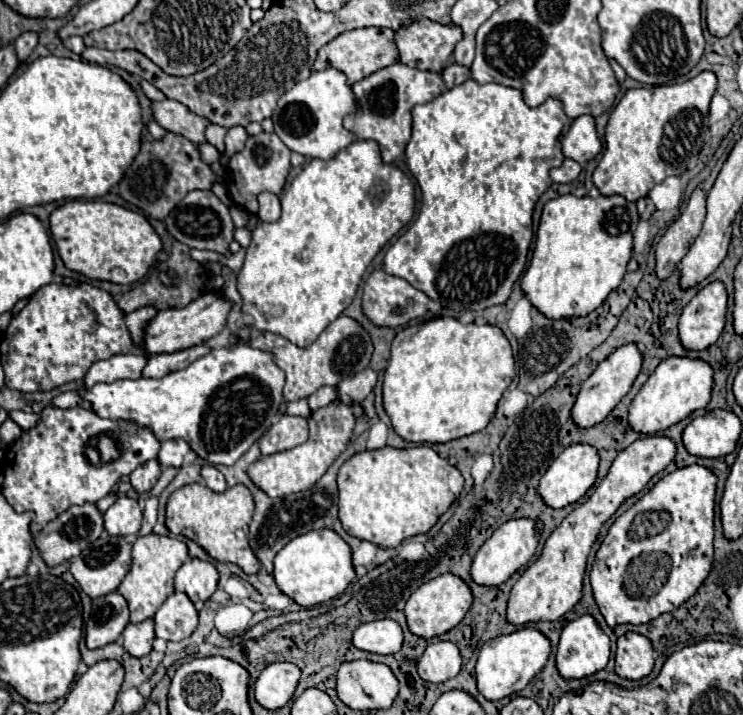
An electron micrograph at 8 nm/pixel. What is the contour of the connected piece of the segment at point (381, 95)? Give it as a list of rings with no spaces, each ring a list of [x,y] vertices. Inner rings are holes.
[[[394,63],[354,83],[352,89],[358,99],[358,109],[360,109],[356,117],[362,117],[362,131],[354,131],[356,137],[374,139],[380,145],[382,159],[386,163],[392,163],[398,155],[404,153],[410,141],[410,127],[412,127],[410,111],[414,105],[408,101],[408,95],[418,95],[420,103],[428,103],[440,93],[444,93],[446,85],[442,81],[442,73],[426,73],[420,69],[410,69],[408,65],[402,65],[402,63]]]

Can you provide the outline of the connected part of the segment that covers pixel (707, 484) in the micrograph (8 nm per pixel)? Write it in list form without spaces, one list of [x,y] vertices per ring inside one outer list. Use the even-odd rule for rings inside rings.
[[[688,465],[664,475],[642,499],[638,499],[626,513],[622,513],[608,535],[604,537],[596,561],[592,565],[590,583],[594,599],[610,627],[632,623],[642,625],[666,611],[678,609],[688,597],[692,597],[710,573],[714,557],[714,499],[718,477],[702,467]]]

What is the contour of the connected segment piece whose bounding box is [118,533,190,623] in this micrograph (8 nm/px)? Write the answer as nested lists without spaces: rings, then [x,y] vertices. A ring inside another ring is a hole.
[[[144,535],[138,537],[134,543],[132,551],[134,563],[130,573],[124,577],[124,581],[118,587],[118,593],[126,597],[128,607],[130,607],[130,621],[140,623],[148,617],[154,617],[158,607],[166,601],[170,593],[174,593],[174,575],[180,569],[180,565],[190,557],[188,547],[184,541],[168,537],[168,535]]]

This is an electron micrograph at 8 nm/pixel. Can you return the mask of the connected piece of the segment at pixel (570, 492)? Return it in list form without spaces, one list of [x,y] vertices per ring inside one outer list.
[[[570,445],[562,451],[562,455],[548,467],[548,471],[542,475],[540,479],[540,495],[542,499],[554,507],[554,509],[560,509],[560,507],[566,507],[566,505],[572,505],[576,503],[578,499],[582,499],[586,495],[586,491],[594,485],[596,481],[596,475],[598,475],[598,463],[600,463],[600,457],[598,457],[598,451],[592,447],[592,445]]]

